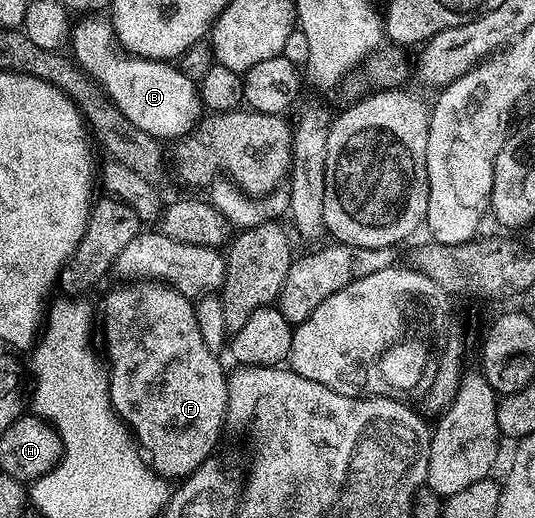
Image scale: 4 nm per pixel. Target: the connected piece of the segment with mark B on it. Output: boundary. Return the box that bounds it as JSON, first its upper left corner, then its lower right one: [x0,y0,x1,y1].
[72,17,203,141]

